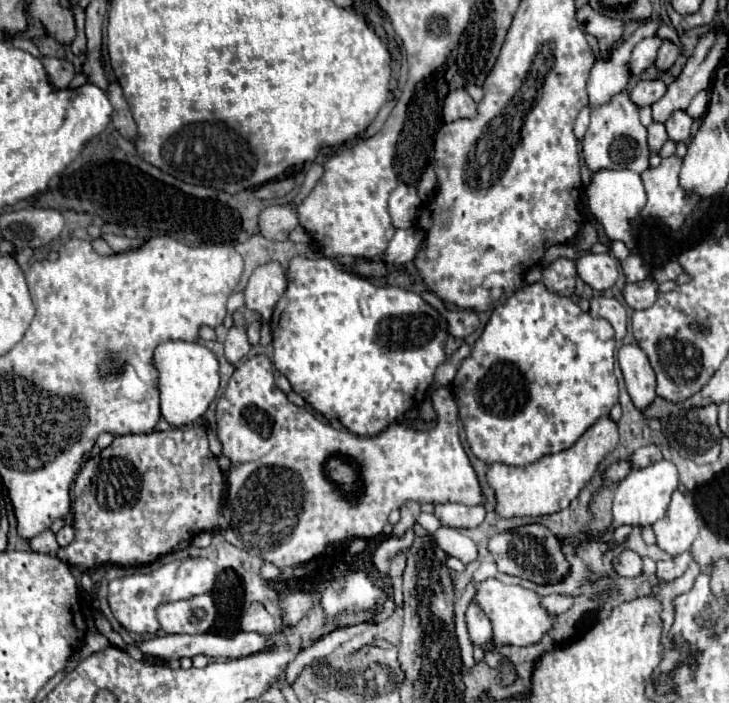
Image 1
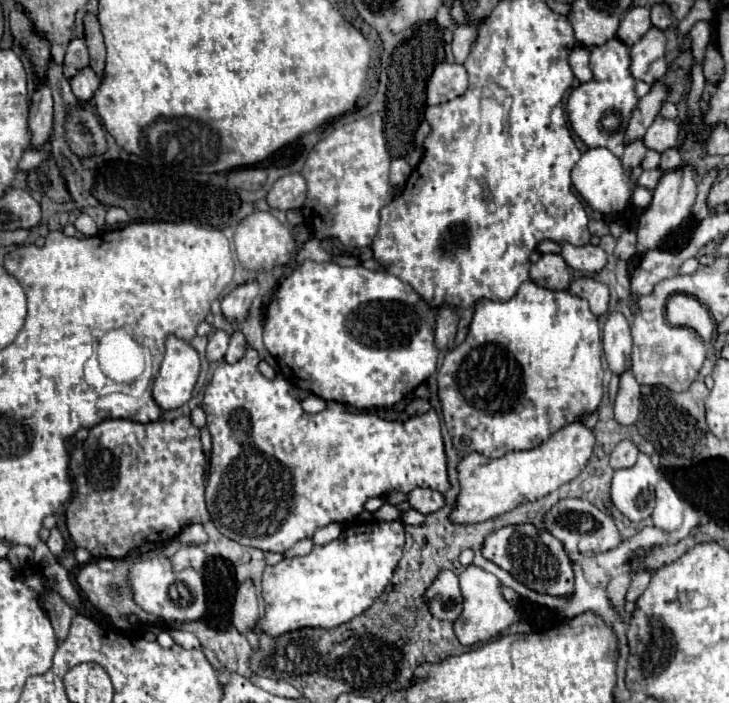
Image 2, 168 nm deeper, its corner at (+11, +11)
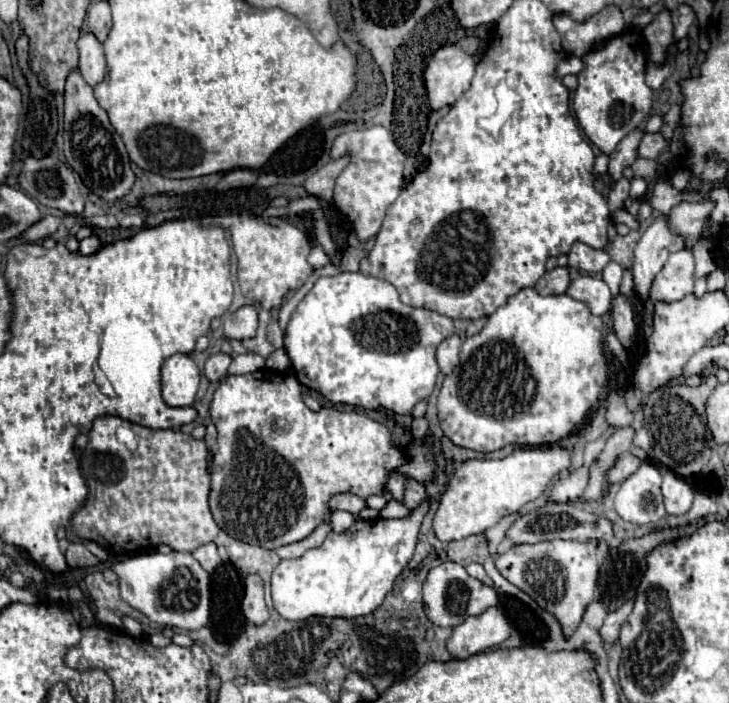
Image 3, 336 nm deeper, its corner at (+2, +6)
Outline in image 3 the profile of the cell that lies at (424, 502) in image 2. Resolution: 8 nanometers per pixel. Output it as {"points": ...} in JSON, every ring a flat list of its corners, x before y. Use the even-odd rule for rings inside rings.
{"points":[[405,479,405,491,403,491,403,505,409,509,415,509,423,499,427,499,425,487,417,479]]}

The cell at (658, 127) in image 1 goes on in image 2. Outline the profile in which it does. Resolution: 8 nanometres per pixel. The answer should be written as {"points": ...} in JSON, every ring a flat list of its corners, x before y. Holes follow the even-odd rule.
{"points":[[632,140,632,144,628,144,628,146,626,146,626,150,624,150,622,162,624,162,624,166,626,166,626,168,634,168,636,164,640,164,640,162,642,162,644,154,646,154,644,142,642,142,642,140]]}

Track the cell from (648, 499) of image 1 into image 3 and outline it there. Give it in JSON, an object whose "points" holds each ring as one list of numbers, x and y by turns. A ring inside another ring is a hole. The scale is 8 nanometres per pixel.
{"points":[[643,463,621,483,619,493,615,495,615,511,621,519,637,525,655,523,665,517,661,473,655,465]]}

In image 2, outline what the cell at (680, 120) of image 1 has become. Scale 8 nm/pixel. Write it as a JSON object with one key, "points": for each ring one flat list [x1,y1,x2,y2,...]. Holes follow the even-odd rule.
{"points":[[656,116,648,132,644,134,646,148,654,148,658,152,678,146,678,140,680,140,680,124,664,116]]}

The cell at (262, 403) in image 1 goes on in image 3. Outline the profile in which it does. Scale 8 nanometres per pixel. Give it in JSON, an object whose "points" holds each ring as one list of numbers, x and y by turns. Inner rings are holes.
{"points":[[261,369,261,371,255,371,255,373,247,373,247,375,229,375,221,385,219,389,215,391,213,395,213,403,211,403,211,419,217,427,217,445,219,449,215,451,213,455,213,463,209,467,211,471,211,493,209,493,209,507,211,507,211,513,213,513,213,519,215,523,225,531,229,533,231,537,239,539,239,541,245,541,245,543,251,543,251,545,259,545,259,547,265,547,265,549,277,549,281,545,289,545,289,543,295,543,295,541,301,541,305,539,317,525,321,525,323,521,327,521,331,515,327,511,327,501,337,495,337,493,355,493,359,495,361,499,367,497,367,495,381,495,381,487,385,487,387,483,387,477,391,471,399,471,401,475,405,477,415,477,417,481,425,483,427,479,433,479,435,477,435,463,433,463,433,455,431,455,431,449,425,441,417,439,411,447,409,447,409,453,407,451,401,451,397,449,393,443,391,443,391,433,385,425,369,419,364,411,357,409,342,410,335,409,335,407,321,407,319,411,311,411,303,401,301,401,301,395,299,395,299,381,295,377,289,377,285,373,277,373,277,371,271,371,271,369]]}

